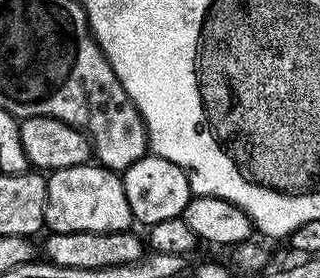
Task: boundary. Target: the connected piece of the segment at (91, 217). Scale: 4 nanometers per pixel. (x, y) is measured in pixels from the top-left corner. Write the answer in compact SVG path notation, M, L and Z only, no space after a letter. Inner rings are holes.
M97 162L48 173L45 228L49 232L128 232L134 223L124 179Z

